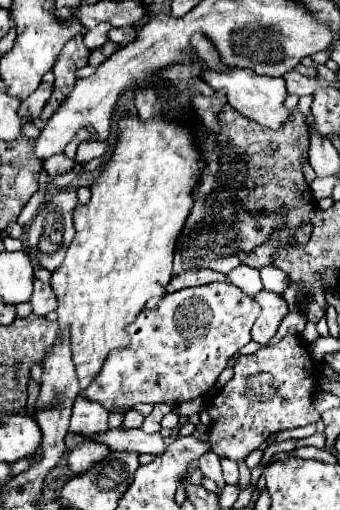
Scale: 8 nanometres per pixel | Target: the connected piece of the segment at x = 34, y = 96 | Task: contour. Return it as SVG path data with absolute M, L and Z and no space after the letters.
M40 83L40 87L38 87L34 93L30 93L28 99L24 99L24 101L20 103L18 115L20 115L20 117L26 117L30 123L38 121L44 103L50 99L50 93L52 93L52 85Z

